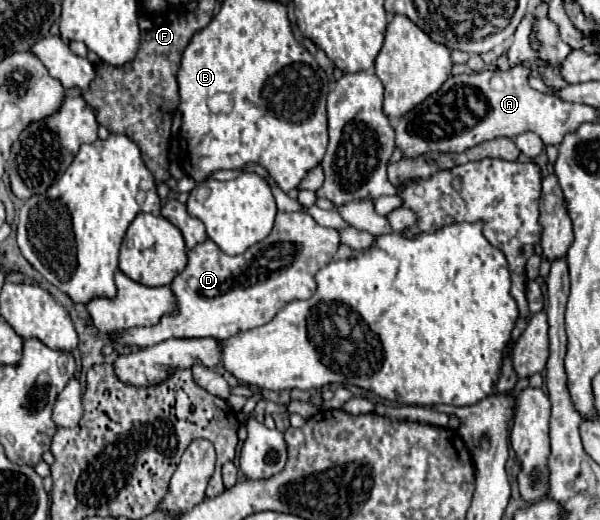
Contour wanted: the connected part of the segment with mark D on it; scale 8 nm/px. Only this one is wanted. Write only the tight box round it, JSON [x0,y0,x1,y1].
[108,211,340,347]

